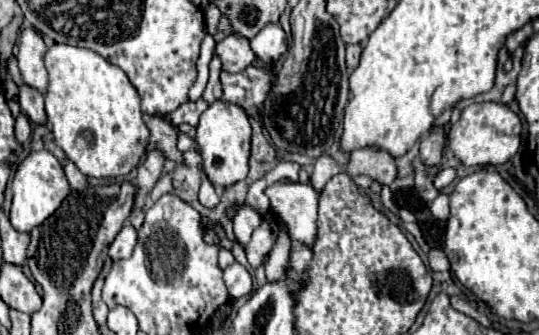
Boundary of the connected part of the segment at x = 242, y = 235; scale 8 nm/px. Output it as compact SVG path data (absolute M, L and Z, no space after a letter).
M242 204L242 210L234 218L234 234L238 236L240 244L248 244L250 242L252 230L258 228L260 222L262 222L262 218L250 206Z

